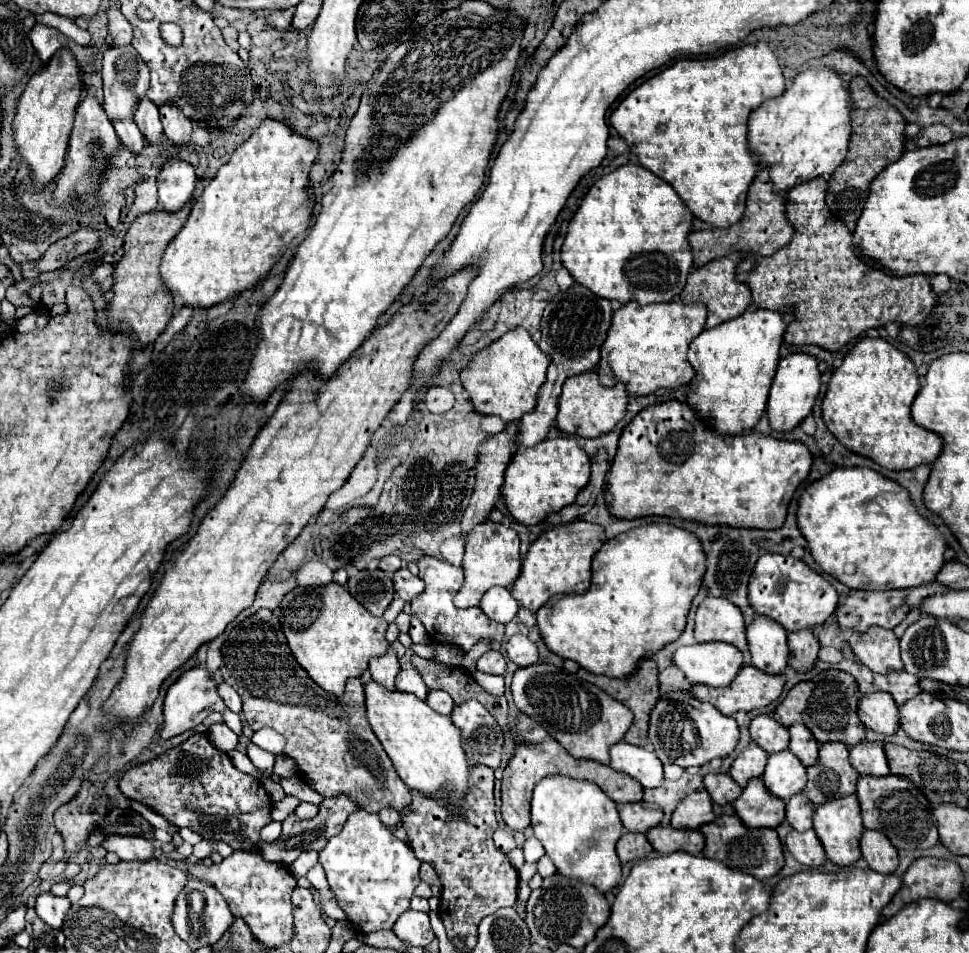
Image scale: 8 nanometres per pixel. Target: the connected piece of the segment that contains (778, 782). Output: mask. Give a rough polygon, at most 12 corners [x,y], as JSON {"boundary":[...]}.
{"boundary":[[786,749],[768,757],[762,779],[786,801],[804,789],[806,767]]}

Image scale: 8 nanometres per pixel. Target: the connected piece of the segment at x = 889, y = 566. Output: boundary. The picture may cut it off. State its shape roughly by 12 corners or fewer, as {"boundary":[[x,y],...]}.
{"boundary":[[868,467],[810,483],[798,529],[850,589],[910,589],[944,537]]}

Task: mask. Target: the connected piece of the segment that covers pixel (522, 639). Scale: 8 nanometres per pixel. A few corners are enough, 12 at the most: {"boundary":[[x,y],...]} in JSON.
{"boundary":[[526,635],[506,641],[508,657],[518,667],[538,663],[538,647]]}

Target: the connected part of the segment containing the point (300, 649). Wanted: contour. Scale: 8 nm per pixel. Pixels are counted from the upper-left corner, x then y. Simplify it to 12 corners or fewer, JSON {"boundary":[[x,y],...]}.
{"boundary":[[334,581],[294,587],[280,623],[324,691],[390,647],[388,623]]}

